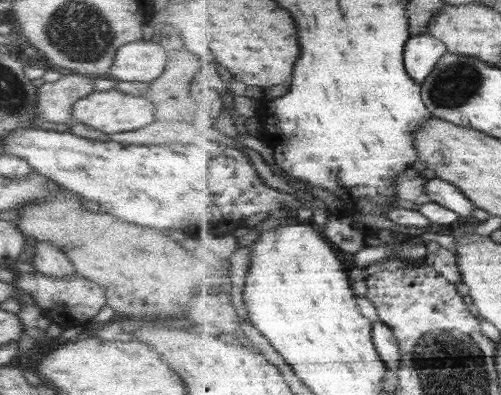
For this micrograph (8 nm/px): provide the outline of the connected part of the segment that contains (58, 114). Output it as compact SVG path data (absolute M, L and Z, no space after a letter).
M61 72L58 80L45 82L36 89L37 116L43 121L67 125L73 103L93 91L92 77Z

